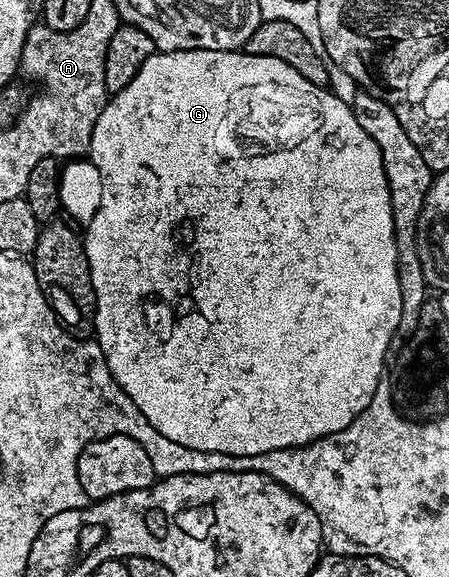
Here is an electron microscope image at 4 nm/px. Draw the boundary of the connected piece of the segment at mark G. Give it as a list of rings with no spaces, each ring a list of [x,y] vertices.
[[[241,49],[236,51],[162,51],[147,57],[139,73],[135,73],[131,85],[116,92],[106,102],[103,113],[99,113],[99,121],[95,121],[88,158],[98,167],[104,179],[99,209],[83,231],[93,292],[97,298],[97,312],[93,315],[95,341],[103,349],[103,357],[111,369],[114,381],[120,385],[123,393],[157,395],[153,397],[153,415],[159,415],[159,427],[161,431],[169,435],[169,439],[177,439],[177,443],[189,443],[189,447],[213,447],[213,451],[217,451],[217,399],[221,399],[221,403],[229,399],[229,407],[233,407],[233,443],[241,443],[241,435],[249,435],[249,431],[253,431],[253,451],[269,451],[269,447],[285,447],[285,443],[305,443],[305,439],[313,439],[313,435],[321,435],[321,431],[337,431],[337,427],[345,427],[345,423],[349,423],[353,415],[357,415],[357,412],[363,413],[363,409],[371,405],[371,397],[375,397],[377,386],[383,382],[384,375],[381,374],[385,371],[385,358],[389,355],[393,335],[398,334],[397,326],[403,313],[403,293],[399,289],[395,217],[391,211],[391,189],[387,185],[383,157],[379,153],[379,145],[375,145],[367,129],[363,129],[363,125],[355,121],[350,104],[344,103],[338,95],[333,94],[332,90],[311,85],[311,81],[295,73],[291,65],[270,55],[267,57],[246,55]]]

